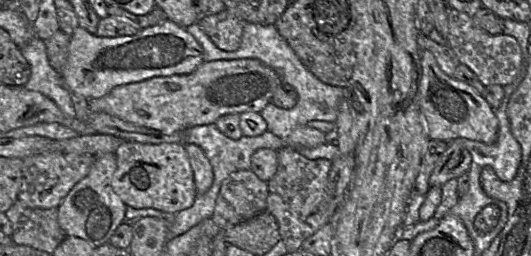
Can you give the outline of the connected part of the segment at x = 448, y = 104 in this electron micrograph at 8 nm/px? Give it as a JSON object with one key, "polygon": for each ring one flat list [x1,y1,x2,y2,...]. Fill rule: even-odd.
{"polygon":[[420,51,421,78,419,82,419,106,432,140,452,141,471,139,493,144,498,136,498,119,495,110,472,86,448,76,439,67,434,55]]}

